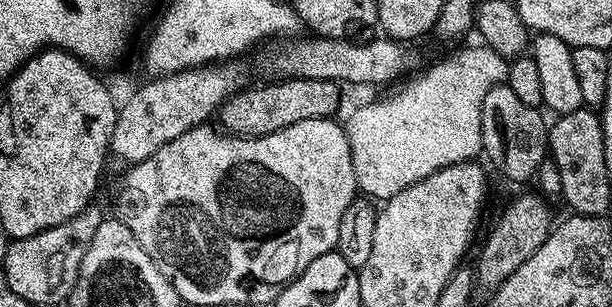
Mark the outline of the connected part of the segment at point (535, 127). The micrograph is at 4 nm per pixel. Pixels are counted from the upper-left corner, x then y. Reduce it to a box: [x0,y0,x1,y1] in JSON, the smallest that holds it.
[479,84,547,182]

